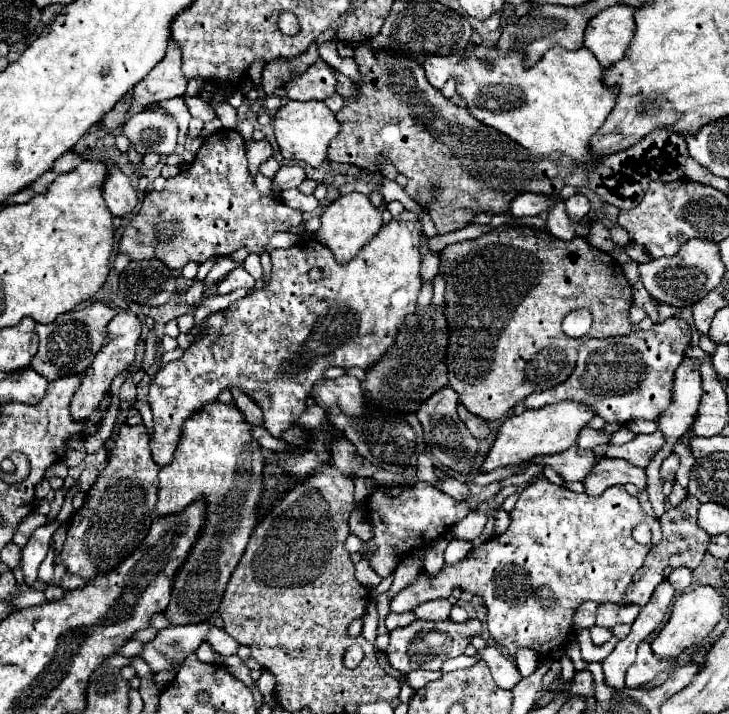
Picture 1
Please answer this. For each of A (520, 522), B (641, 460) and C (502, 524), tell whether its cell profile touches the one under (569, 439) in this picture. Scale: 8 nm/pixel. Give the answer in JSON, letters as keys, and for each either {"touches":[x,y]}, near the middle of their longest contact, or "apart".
{"A":"apart","B":"apart","C":"apart"}

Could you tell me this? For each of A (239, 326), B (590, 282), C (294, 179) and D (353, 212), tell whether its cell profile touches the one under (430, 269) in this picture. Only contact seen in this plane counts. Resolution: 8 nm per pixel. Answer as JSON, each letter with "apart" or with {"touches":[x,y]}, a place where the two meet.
{"A":{"touches":[420,259]},"B":{"touches":[438,263]},"C":"apart","D":"apart"}

